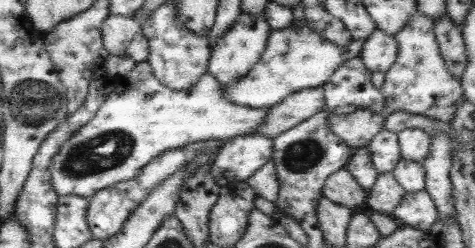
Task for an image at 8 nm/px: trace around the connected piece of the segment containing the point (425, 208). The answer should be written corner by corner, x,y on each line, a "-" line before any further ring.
425,189
417,192
406,192
401,203
391,214
398,222
425,232
438,219
438,212
431,195

